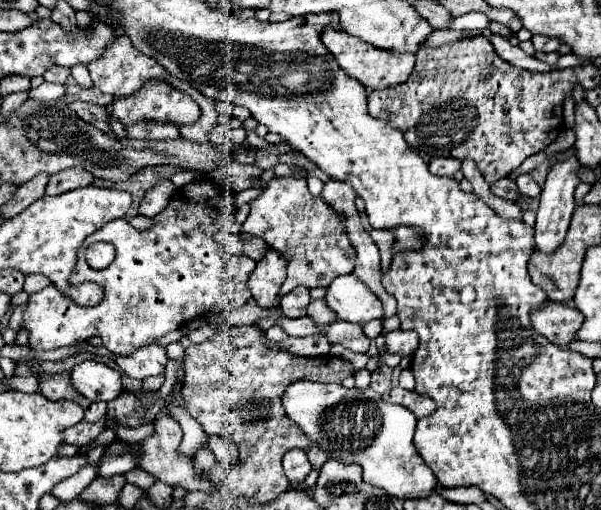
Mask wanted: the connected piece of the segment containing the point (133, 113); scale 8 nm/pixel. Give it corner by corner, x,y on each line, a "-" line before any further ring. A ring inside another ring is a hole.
149,79
143,87
139,87
131,95
115,97
113,103
109,105
109,115
119,119
125,127
135,125
139,121
157,121
157,123
171,123
171,125
181,127
181,125
195,123
201,117
201,109
187,93
171,87
167,81
163,81
163,79

